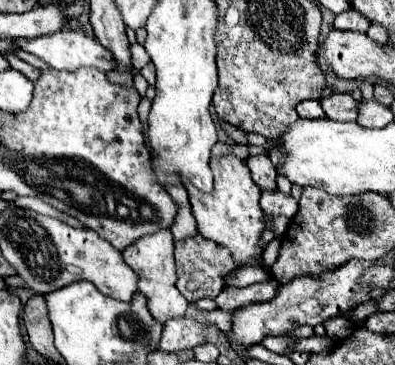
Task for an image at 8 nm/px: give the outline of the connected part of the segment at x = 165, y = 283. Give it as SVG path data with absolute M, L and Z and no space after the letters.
M160 229L152 235L136 239L122 251L122 259L128 267L138 273L138 289L148 297L148 309L154 317L166 323L170 317L180 317L186 313L188 301L176 289L176 271L174 271L174 239L170 229Z

